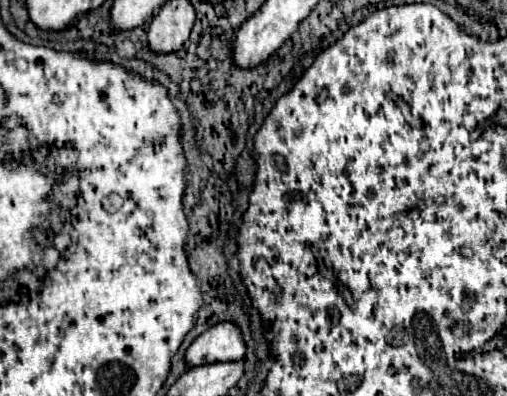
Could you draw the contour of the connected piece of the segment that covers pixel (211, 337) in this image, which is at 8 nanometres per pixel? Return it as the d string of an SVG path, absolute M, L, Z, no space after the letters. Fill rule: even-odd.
M219 322L203 332L187 348L185 360L189 366L201 366L211 362L229 362L245 358L245 338L243 330L233 322Z

